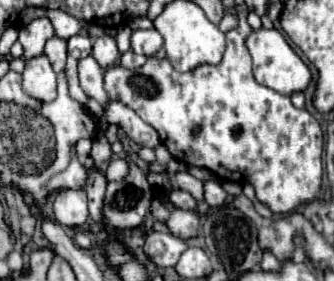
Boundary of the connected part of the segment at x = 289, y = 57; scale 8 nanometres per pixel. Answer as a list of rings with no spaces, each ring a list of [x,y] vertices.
[[[276,29],[252,31],[252,35],[246,41],[246,47],[250,49],[250,55],[252,55],[252,61],[254,61],[254,79],[260,85],[270,87],[270,89],[274,89],[282,95],[292,95],[296,91],[308,89],[308,85],[312,81],[312,73],[310,73],[308,65],[286,43],[286,39],[282,37],[280,31],[276,31]]]

